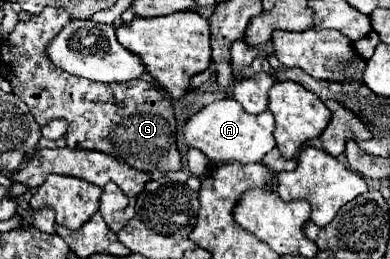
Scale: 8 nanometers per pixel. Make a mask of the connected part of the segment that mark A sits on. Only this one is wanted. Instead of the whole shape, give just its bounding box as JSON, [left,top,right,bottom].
[185,97,275,165]

